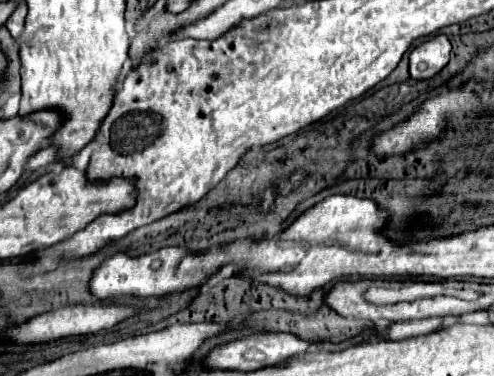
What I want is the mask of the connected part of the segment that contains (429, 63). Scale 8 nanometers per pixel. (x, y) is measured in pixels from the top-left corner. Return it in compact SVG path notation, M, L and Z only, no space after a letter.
M434 35L428 41L420 43L410 53L410 77L412 79L430 79L442 71L450 59L450 41L446 35Z

